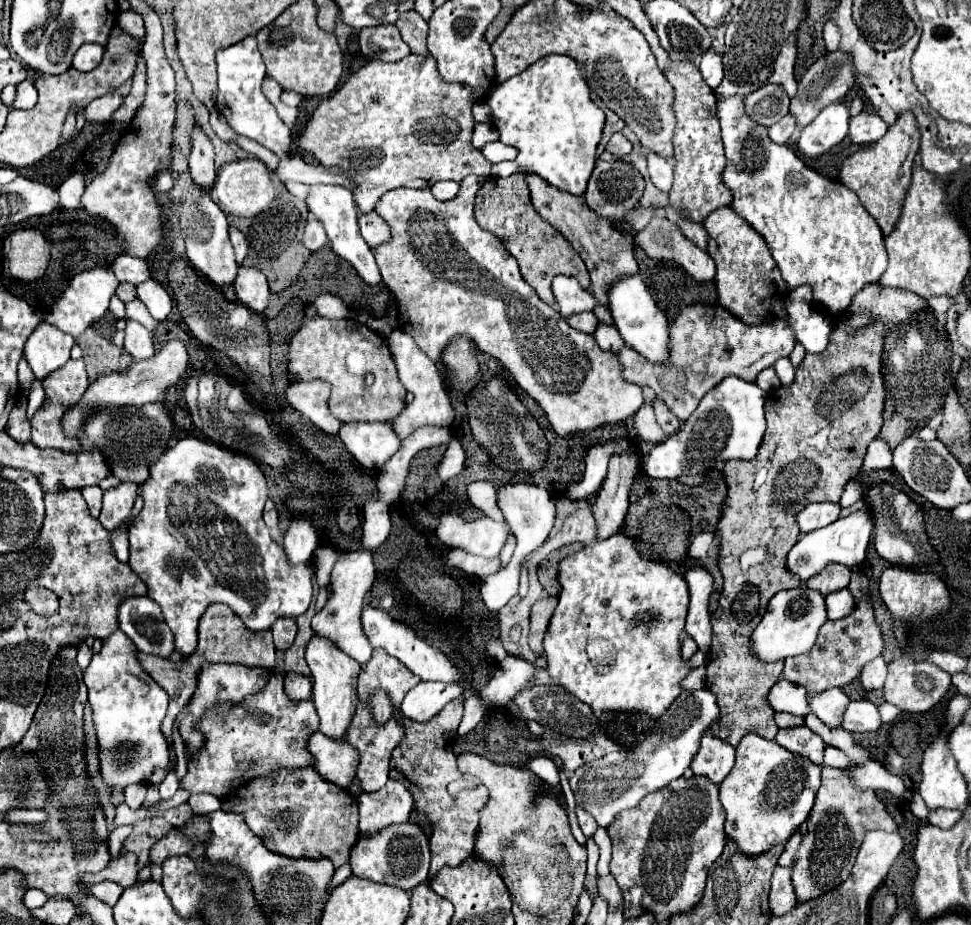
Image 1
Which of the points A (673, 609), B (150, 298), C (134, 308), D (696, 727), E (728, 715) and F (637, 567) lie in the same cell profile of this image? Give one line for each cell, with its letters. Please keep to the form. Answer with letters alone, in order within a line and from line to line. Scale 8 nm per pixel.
A F
B
C
D
E

